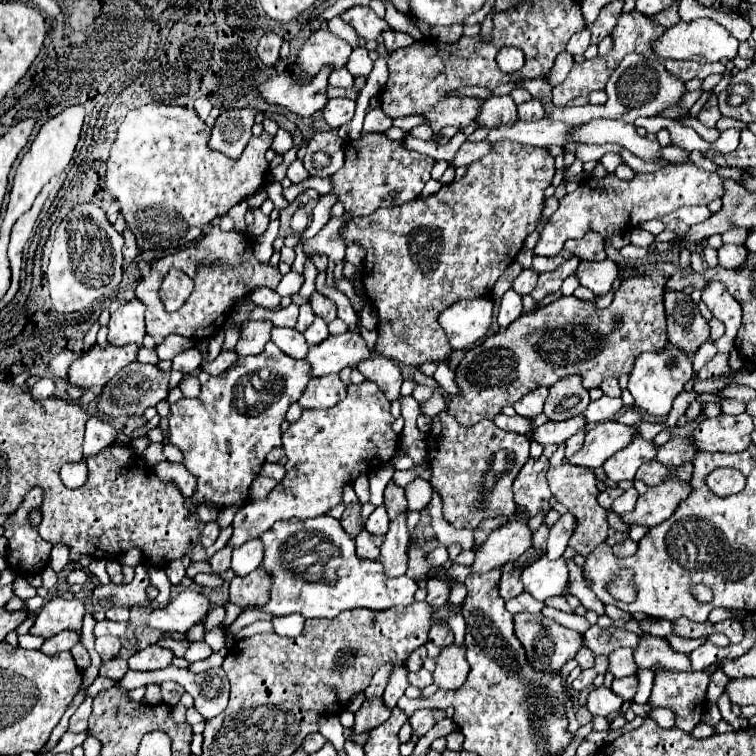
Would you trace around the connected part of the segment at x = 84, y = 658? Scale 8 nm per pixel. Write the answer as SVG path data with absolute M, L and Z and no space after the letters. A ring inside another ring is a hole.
M77 643L77 645L71 649L71 655L73 655L73 659L75 659L75 663L77 663L77 667L79 667L81 671L85 671L85 669L91 665L89 653L87 653L87 649L85 649L81 643Z

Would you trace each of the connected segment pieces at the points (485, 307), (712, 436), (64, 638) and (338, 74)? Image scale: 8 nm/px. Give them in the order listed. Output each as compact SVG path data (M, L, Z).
M463 299L453 303L439 315L439 325L449 337L451 349L467 349L477 339L481 339L491 325L493 301L483 299Z
M747 413L741 415L719 415L715 419L703 419L695 425L693 439L703 451L745 451L751 441L753 421Z
M63 631L63 633L47 639L47 641L43 643L41 651L43 651L43 653L49 653L49 655L59 653L59 651L69 651L77 641L81 641L81 635L79 635L79 633L75 633L75 631Z
M335 69L333 73L331 73L331 77L329 77L329 83L331 85L335 85L335 87L343 87L343 89L347 89L347 87L353 87L353 77L351 77L351 73L347 71L347 69Z

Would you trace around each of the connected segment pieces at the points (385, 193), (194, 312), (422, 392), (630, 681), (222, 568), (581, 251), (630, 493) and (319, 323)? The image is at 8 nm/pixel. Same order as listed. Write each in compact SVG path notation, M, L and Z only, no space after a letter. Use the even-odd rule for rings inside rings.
M361 133L359 139L353 139L347 143L345 165L331 177L331 183L333 183L331 193L337 195L337 201L345 205L345 211L349 215L353 215L353 217L371 215L379 207L399 207L399 205L409 203L411 199L419 197L425 183L431 179L433 165L435 165L435 159L407 149L403 145L403 141L391 141L383 133Z
M213 227L195 245L155 261L151 265L149 275L137 285L135 295L137 295L139 301L143 301L147 305L147 311L145 311L147 333L159 345L171 333L177 333L177 335L183 335L183 337L189 337L189 339L203 339L205 331L209 331L211 327L217 327L217 331L221 331L221 327L223 327L223 323L229 315L229 309L231 309L231 305L237 297L245 297L261 285L267 285L267 287L275 289L277 283L281 281L281 277L283 275L279 273L279 269L275 269L267 263L259 263L253 257L249 237L245 237L241 233L235 233L235 231L223 233L219 227ZM171 269L181 269L183 273L193 277L193 283L195 283L193 295L175 313L167 313L165 305L159 297L159 287L163 283L163 277Z
M417 385L417 389L413 391L413 399L417 399L419 403L425 403L433 393L443 393L443 389L437 387L427 387L427 385Z
M633 675L633 677L625 677L625 679L615 679L611 689L619 697L623 697L625 701L631 701L635 697L635 693L637 693L637 677Z
M223 547L221 551L217 551L217 553L211 557L209 565L211 565L211 571L213 571L215 575L223 575L225 571L229 571L229 567L231 567L231 549L229 549L229 547Z
M587 233L581 239L569 239L565 243L565 249L583 261L603 261L605 259L603 239L597 233Z
M635 487L627 489L619 499L615 499L613 511L615 511L617 515L621 515L621 513L625 513L625 511L633 511L633 509L635 509L635 503L637 503L637 497L639 497L639 493L637 493Z
M317 315L317 319L313 321L313 325L307 327L307 333L303 333L303 335L305 335L305 339L307 339L309 345L319 343L319 339L325 339L325 337L329 335L329 331L327 331L327 321Z

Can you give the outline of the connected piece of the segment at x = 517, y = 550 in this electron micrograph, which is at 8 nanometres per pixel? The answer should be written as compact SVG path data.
M517 515L497 531L489 535L485 543L475 549L475 561L471 565L473 573L487 573L495 567L517 561L531 547L531 531L527 523L517 521Z

